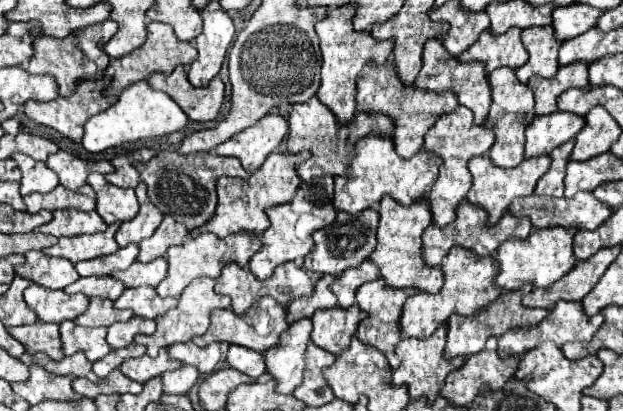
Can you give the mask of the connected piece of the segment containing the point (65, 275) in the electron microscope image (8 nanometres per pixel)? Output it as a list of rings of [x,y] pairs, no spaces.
[[[40,250],[28,252],[26,264],[18,266],[16,274],[22,278],[28,278],[28,280],[32,280],[48,290],[62,290],[80,278],[70,260],[52,258]]]

